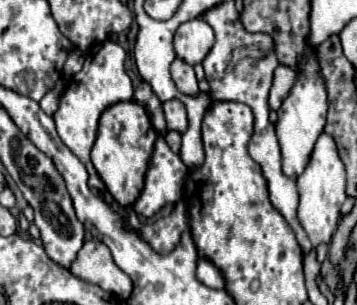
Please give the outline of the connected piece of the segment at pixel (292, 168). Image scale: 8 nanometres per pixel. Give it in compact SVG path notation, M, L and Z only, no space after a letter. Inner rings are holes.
M310 52L304 58L304 62L300 64L296 86L292 88L290 96L280 106L278 122L276 122L276 136L280 142L280 154L282 154L282 172L288 178L298 178L304 172L304 168L310 160L314 142L318 140L318 136L324 130L326 110L328 110L328 98L326 98L326 90L324 90L324 80L320 76L320 68L316 66L314 54Z

